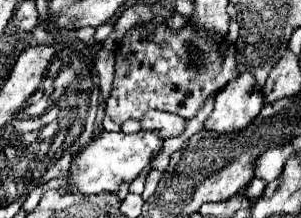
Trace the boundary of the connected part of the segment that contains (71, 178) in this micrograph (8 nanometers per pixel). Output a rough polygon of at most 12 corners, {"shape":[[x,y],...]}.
{"shape":[[103,131],[49,189],[117,193],[161,151],[153,131]]}

